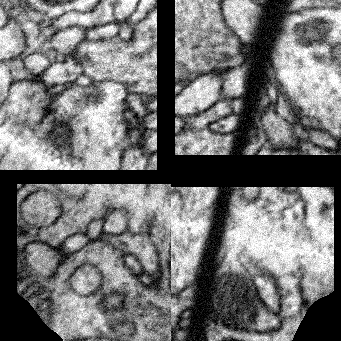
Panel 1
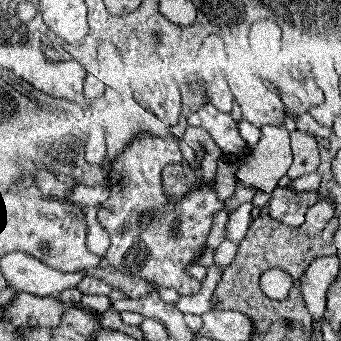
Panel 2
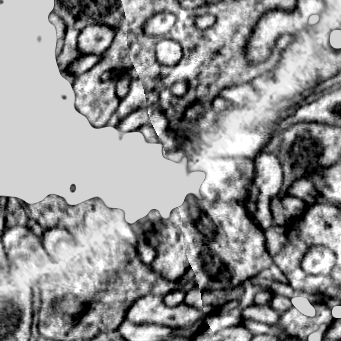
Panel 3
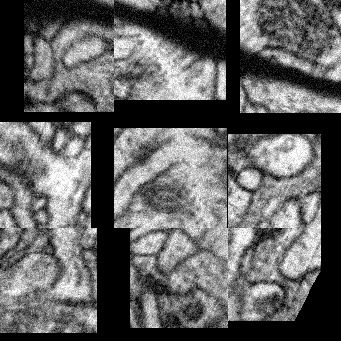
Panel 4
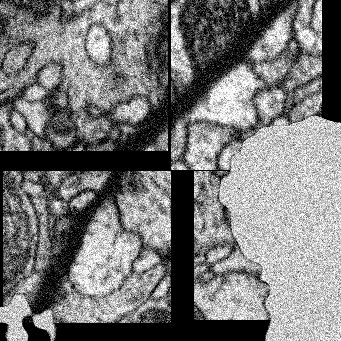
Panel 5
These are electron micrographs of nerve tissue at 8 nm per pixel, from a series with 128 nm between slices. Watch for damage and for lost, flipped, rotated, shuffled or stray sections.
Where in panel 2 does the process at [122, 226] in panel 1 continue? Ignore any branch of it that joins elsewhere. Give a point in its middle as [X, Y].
[220, 95]

